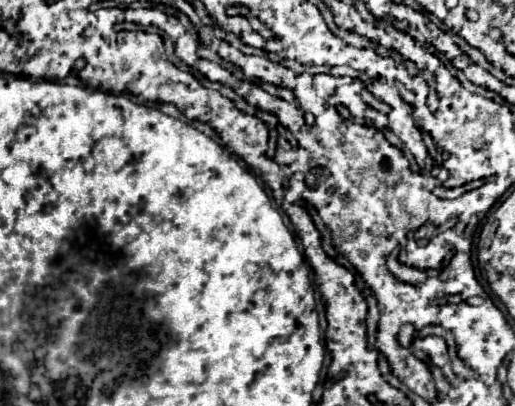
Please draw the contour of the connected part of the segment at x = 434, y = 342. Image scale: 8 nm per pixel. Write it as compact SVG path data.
M434 335L424 338L416 337L416 349L427 352L431 363L440 368L449 363L447 344L442 337Z

